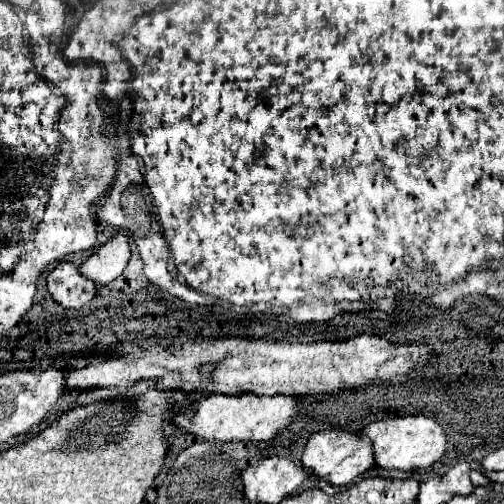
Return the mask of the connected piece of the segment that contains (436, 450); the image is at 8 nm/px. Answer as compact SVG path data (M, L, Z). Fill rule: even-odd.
M410 415L410 417L394 417L384 419L378 423L370 423L362 429L364 437L368 437L374 445L374 459L376 465L382 469L426 469L438 463L446 455L446 433L444 429L432 419L424 415Z

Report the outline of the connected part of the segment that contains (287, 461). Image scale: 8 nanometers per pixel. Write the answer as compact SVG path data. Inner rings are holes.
M268 457L242 471L244 497L258 503L278 503L314 473L290 457Z

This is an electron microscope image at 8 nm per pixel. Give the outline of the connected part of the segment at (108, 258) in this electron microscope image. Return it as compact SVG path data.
M114 235L104 245L92 251L92 255L82 263L80 273L98 283L110 283L122 275L130 261L130 245L126 235Z

